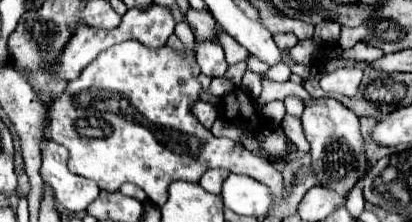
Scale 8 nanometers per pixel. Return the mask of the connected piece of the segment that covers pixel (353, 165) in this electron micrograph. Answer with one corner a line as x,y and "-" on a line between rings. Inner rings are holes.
319,97
313,99
313,103
305,103
301,121
303,121
303,133
311,147
309,151
311,169
317,179
317,185
329,187
339,195
347,195
369,167
363,153
363,135
359,127
359,117
353,111
349,111
343,103
329,97

